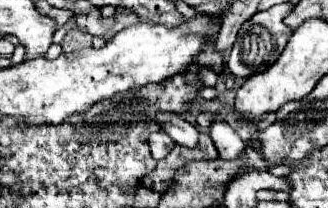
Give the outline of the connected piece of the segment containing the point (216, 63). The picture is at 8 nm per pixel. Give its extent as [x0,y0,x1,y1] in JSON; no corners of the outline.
[196,43,224,73]

